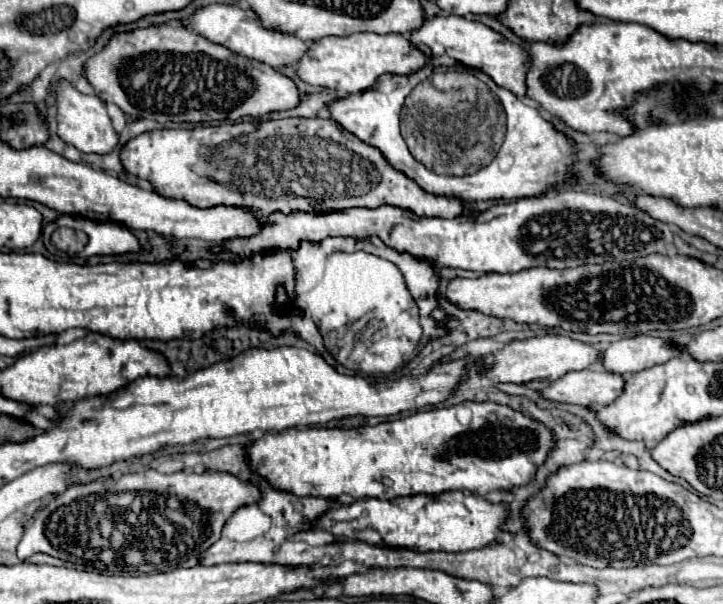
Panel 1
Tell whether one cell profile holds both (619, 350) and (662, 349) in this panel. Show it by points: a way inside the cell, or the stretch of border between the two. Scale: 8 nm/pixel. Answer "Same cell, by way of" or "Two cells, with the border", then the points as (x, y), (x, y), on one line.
Same cell, by way of (643, 357)

